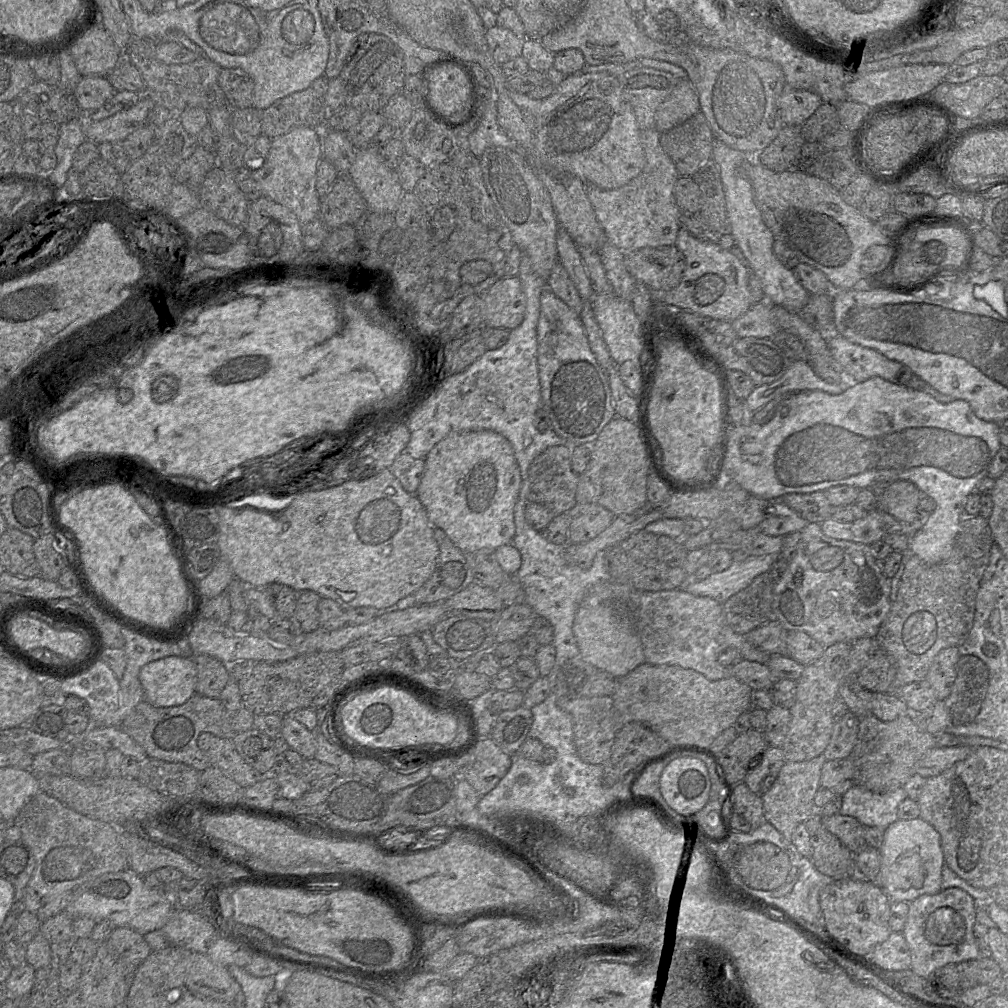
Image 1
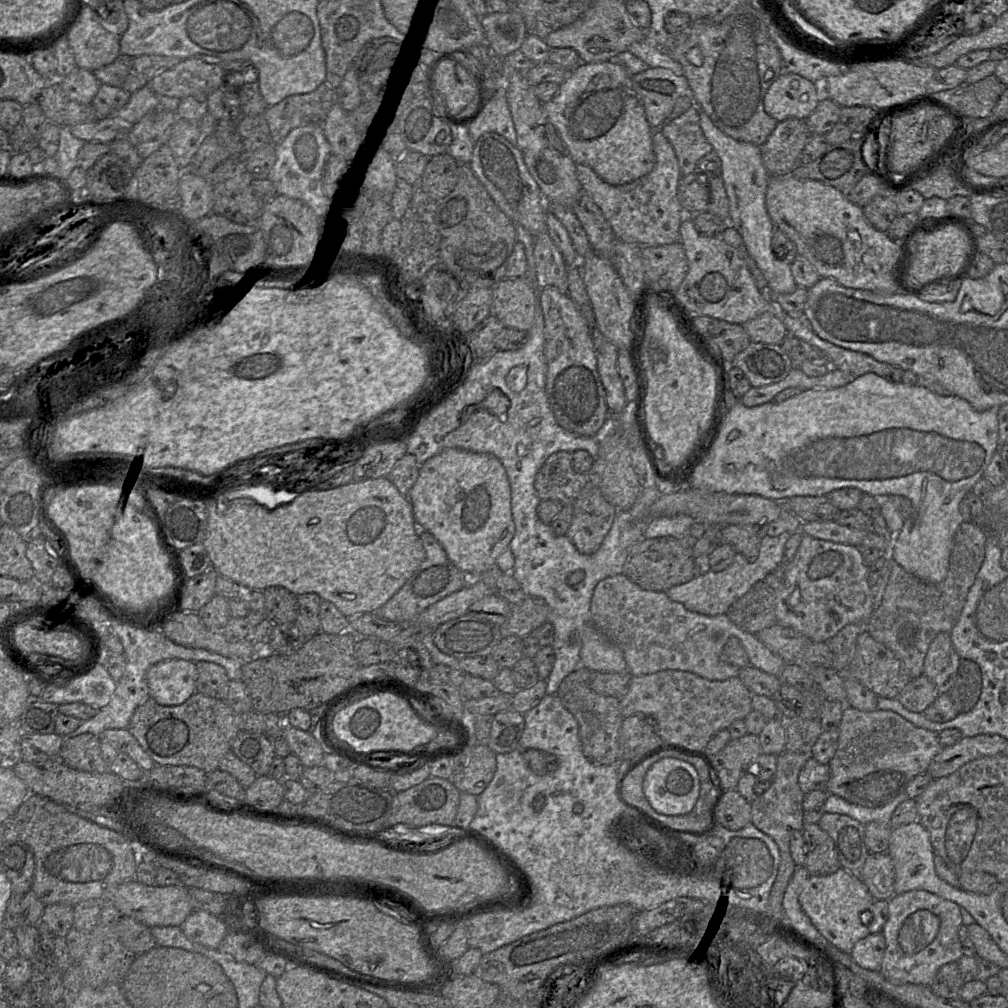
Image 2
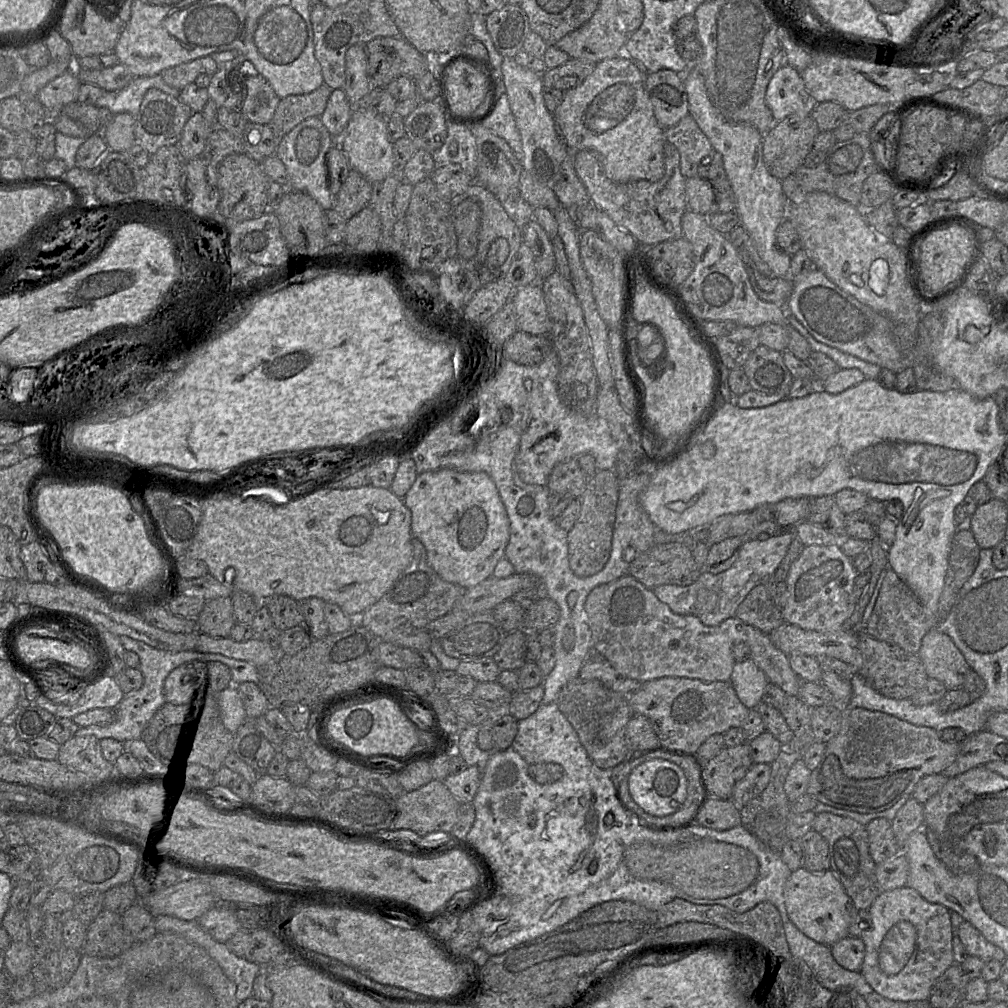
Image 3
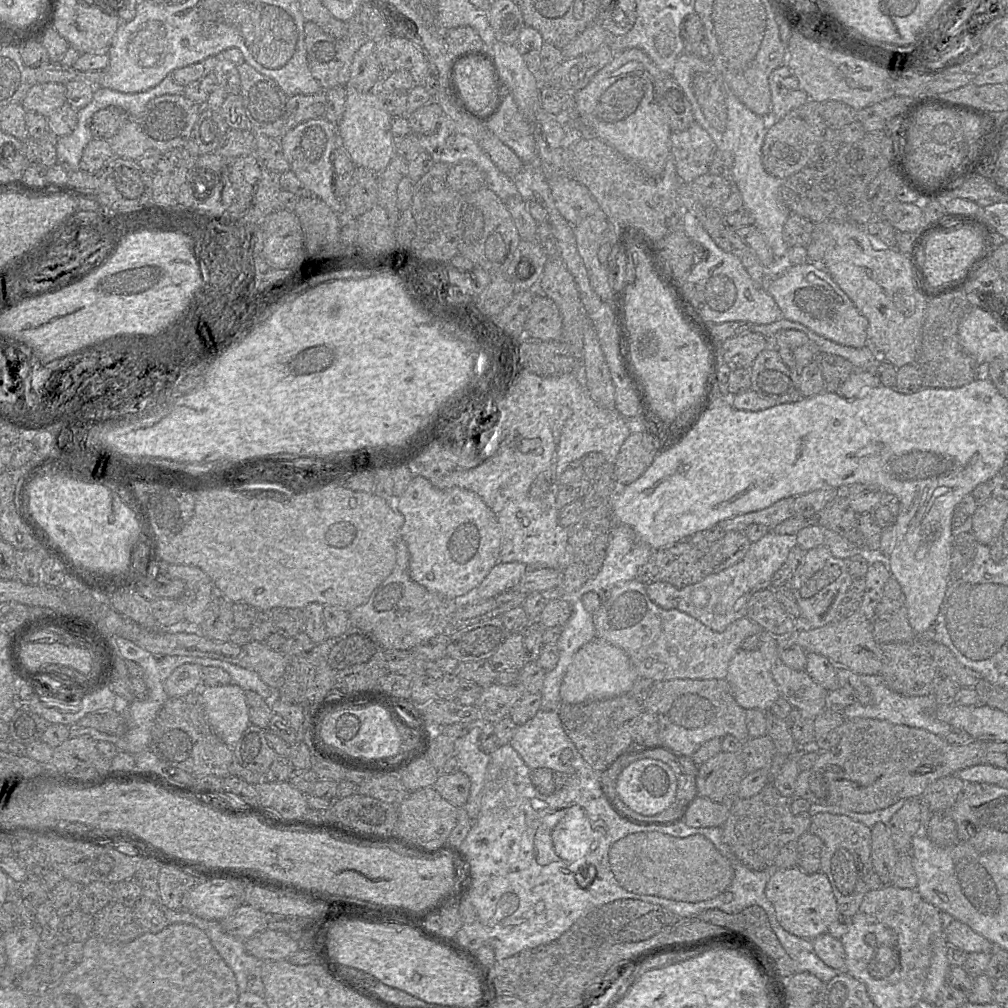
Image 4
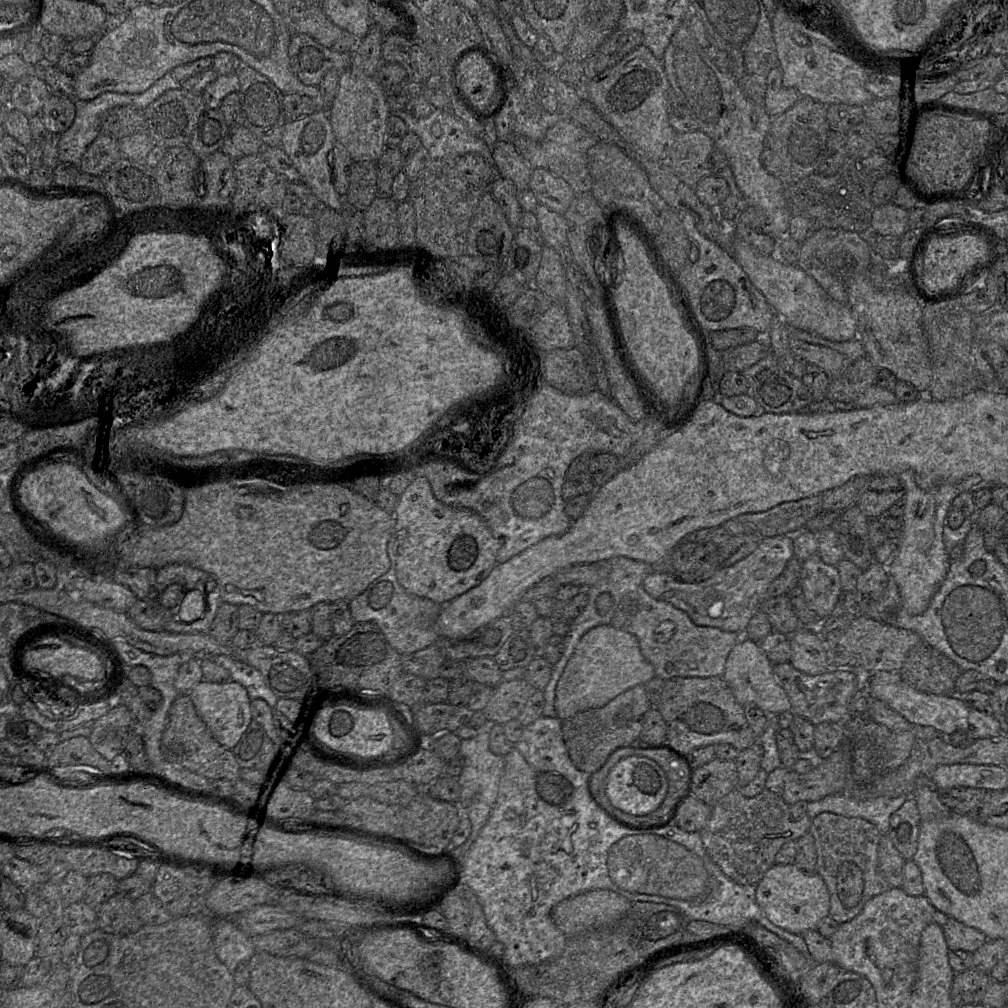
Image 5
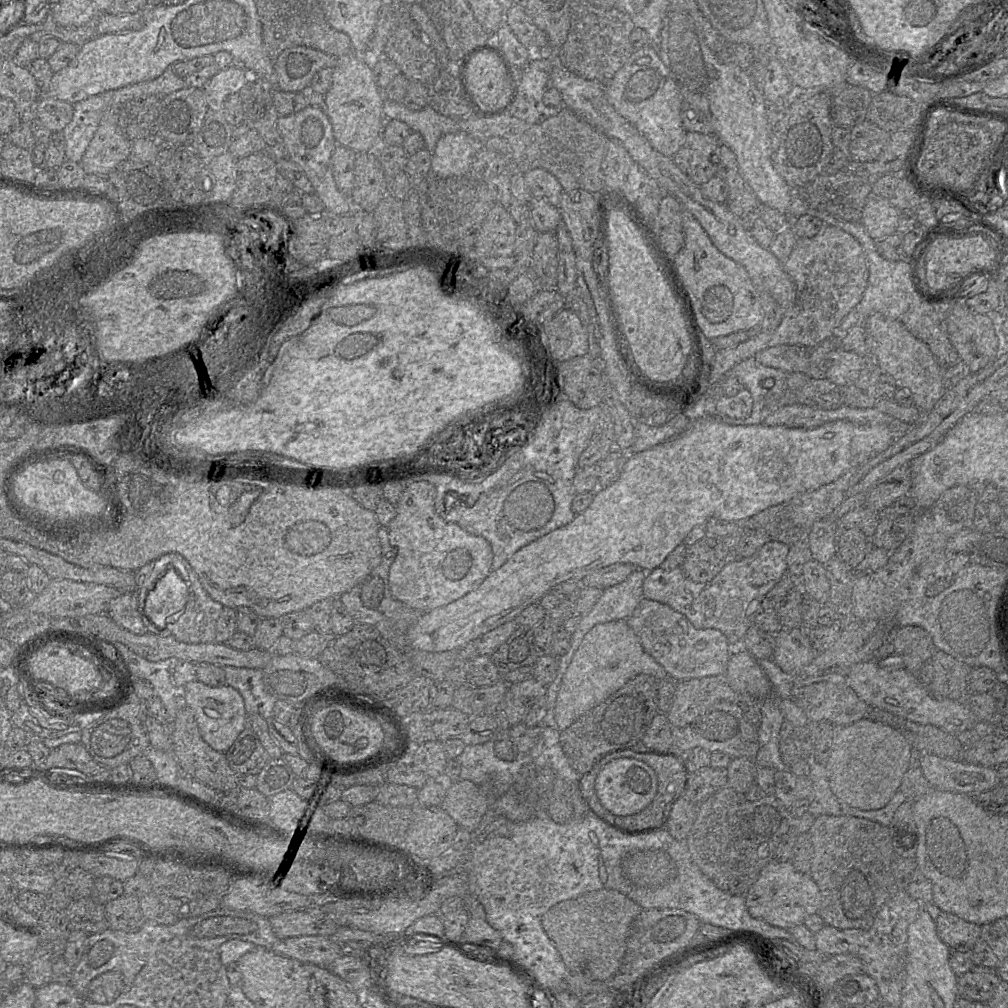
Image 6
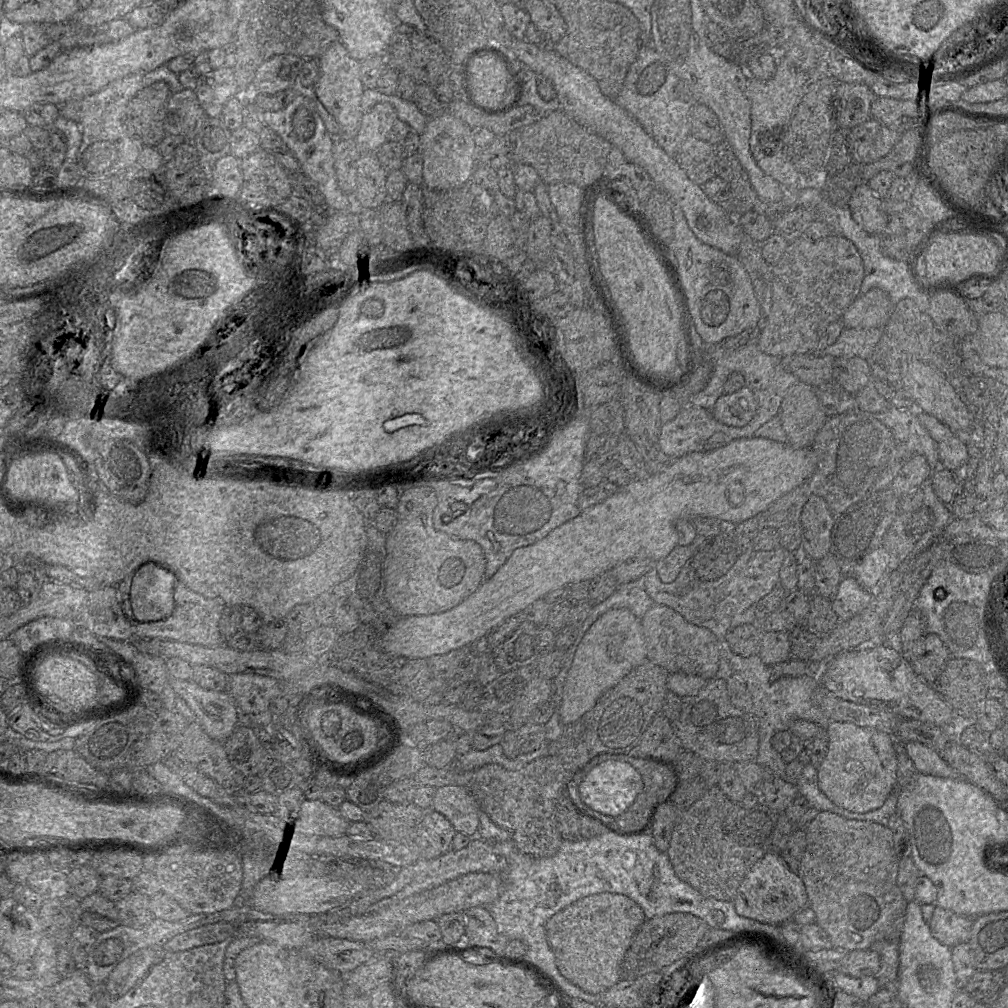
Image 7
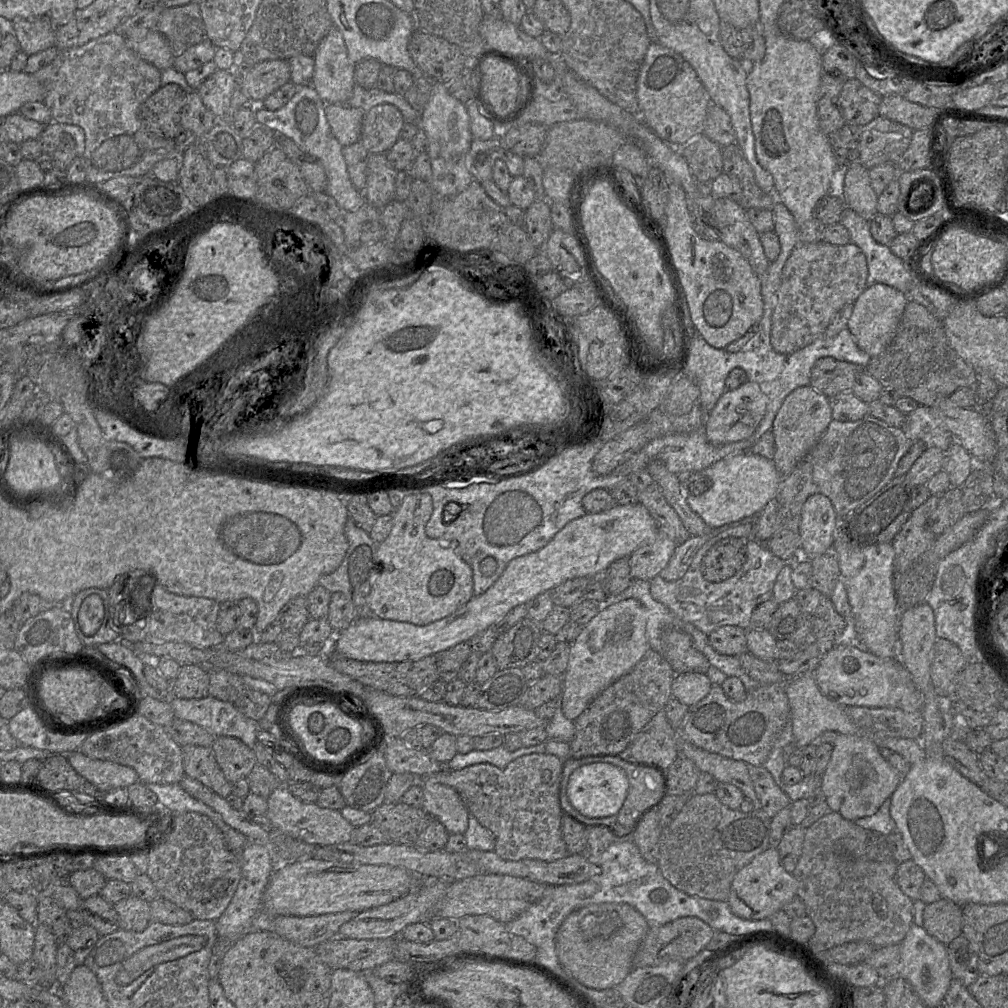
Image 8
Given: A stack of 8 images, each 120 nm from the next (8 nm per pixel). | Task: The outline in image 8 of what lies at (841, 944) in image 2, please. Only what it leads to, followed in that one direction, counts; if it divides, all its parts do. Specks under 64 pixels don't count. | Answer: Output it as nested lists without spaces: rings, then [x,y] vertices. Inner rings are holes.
[[[769,847],[737,872],[727,903],[731,911],[742,919],[768,919],[793,900],[797,896],[797,890],[798,883],[792,873],[787,872],[782,866],[777,849]]]

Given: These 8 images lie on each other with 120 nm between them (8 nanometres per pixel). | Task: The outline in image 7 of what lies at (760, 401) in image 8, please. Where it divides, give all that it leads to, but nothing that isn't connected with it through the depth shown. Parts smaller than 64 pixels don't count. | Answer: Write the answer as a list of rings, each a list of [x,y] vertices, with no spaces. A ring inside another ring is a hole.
[[[746,386],[732,394],[721,395],[711,410],[713,417],[718,422],[733,427],[747,425],[756,411],[756,397]]]

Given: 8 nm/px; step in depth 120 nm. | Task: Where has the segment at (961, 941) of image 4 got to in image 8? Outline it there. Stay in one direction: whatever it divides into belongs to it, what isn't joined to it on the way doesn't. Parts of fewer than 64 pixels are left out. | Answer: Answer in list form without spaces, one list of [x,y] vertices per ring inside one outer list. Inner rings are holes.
[[[944,898],[927,904],[922,926],[929,935],[947,946],[962,934],[962,907]]]

